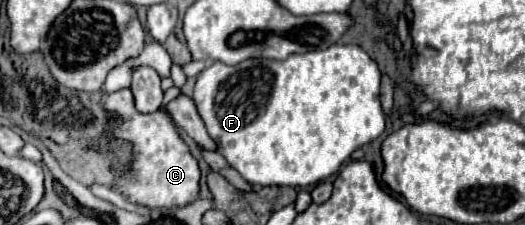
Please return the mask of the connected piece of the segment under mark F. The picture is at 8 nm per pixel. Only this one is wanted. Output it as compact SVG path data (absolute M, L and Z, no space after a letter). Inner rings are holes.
M334 44L326 50L314 50L314 52L306 52L306 54L292 54L286 60L244 60L236 66L228 66L224 62L214 62L212 66L204 68L198 78L196 78L196 86L194 86L194 104L198 108L200 118L206 124L206 130L210 134L210 138L218 144L222 156L226 158L226 162L236 168L242 178L250 184L258 184L258 186L312 186L318 184L322 180L326 180L328 176L336 174L340 170L340 166L344 164L344 160L350 158L350 154L368 144L370 140L378 138L384 132L384 110L380 104L380 70L378 64L360 48L354 44Z

